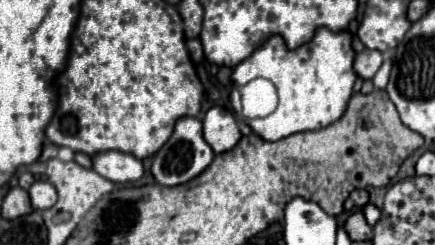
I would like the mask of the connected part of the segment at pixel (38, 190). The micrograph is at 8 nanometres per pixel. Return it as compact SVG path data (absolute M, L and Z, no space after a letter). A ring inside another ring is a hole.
M36 181L28 189L28 193L30 193L32 207L38 211L44 211L56 203L56 191L54 191L52 183L48 183L48 181Z

